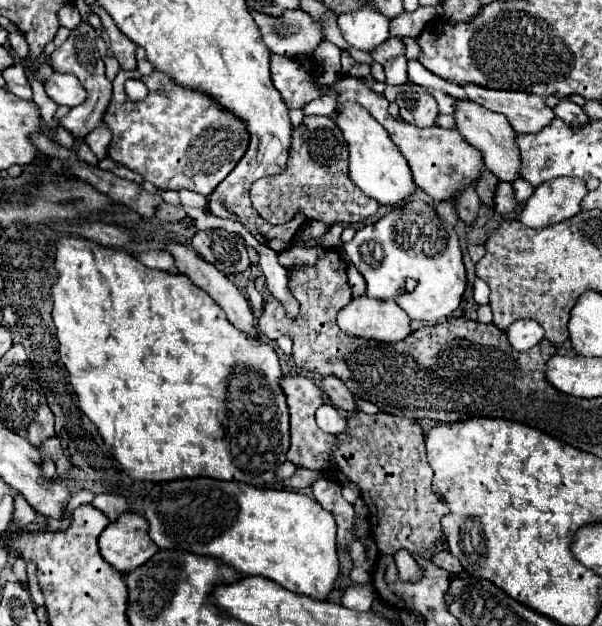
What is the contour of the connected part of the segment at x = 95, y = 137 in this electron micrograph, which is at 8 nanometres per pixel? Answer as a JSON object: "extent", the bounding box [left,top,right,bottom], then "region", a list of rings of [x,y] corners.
{"extent":[85,121,111,159],"region":[[[101,121],[101,125],[97,125],[87,137],[85,137],[85,143],[91,147],[91,151],[103,159],[107,155],[107,145],[111,141],[111,129],[107,129],[107,123]]]}

